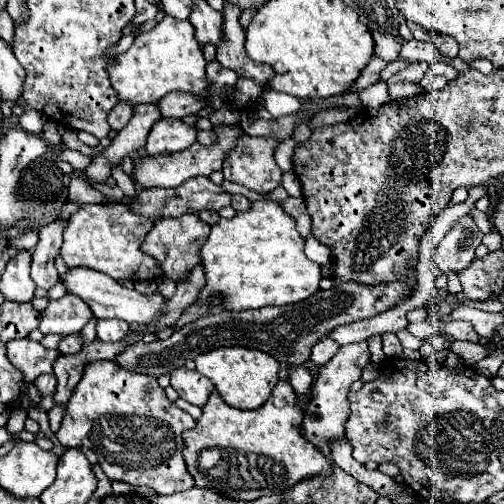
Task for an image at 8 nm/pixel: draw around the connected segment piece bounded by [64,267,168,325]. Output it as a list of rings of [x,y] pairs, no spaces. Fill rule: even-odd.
[[[86,267],[68,269],[68,273],[64,275],[64,285],[66,285],[68,293],[74,293],[82,301],[86,301],[98,319],[118,317],[128,323],[148,325],[148,323],[154,323],[160,317],[164,317],[164,309],[168,305],[168,297],[164,297],[160,291],[154,291],[152,295],[144,295],[144,293],[138,293],[136,289],[128,289],[128,287],[120,285],[118,281],[114,281],[112,277],[108,277],[104,273],[98,273],[98,271],[86,269]]]

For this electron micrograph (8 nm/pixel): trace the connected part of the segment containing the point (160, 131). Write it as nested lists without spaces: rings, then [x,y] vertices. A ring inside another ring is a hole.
[[[160,119],[150,131],[144,151],[150,157],[162,153],[178,153],[196,141],[196,133],[196,127],[190,127],[180,119]]]

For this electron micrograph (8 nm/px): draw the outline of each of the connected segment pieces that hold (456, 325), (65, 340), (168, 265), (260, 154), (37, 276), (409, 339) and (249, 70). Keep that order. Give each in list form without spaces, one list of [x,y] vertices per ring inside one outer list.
[[[446,321],[440,323],[440,329],[444,337],[452,337],[452,339],[462,339],[462,341],[478,341],[480,337],[476,335],[474,327],[466,321]]]
[[[70,335],[70,337],[62,337],[60,345],[58,345],[58,351],[62,355],[72,355],[72,353],[78,353],[82,349],[82,337],[80,335]]]
[[[198,215],[160,217],[158,221],[154,221],[154,229],[146,235],[142,243],[142,251],[160,263],[166,277],[170,277],[172,281],[180,281],[188,275],[188,271],[194,265],[198,265],[198,249],[202,241],[208,237],[208,231],[210,231],[210,225],[204,223]]]
[[[250,135],[238,139],[236,149],[232,149],[222,163],[224,181],[244,185],[256,193],[274,191],[282,177],[282,171],[274,161],[274,149],[278,143],[278,139]]]
[[[56,217],[52,223],[38,229],[40,241],[32,253],[32,279],[42,289],[50,289],[58,283],[58,271],[54,267],[54,261],[60,253],[62,233],[68,221],[70,219]]]
[[[402,329],[402,331],[398,333],[398,339],[402,341],[402,347],[406,347],[406,349],[412,349],[412,351],[420,351],[420,347],[424,345],[424,341],[422,341],[420,337],[412,335],[408,329]]]
[[[224,3],[224,41],[218,45],[216,59],[222,67],[236,71],[240,77],[256,81],[260,87],[268,89],[274,77],[274,69],[270,65],[254,63],[244,51],[244,31],[238,23],[240,9],[236,5]]]

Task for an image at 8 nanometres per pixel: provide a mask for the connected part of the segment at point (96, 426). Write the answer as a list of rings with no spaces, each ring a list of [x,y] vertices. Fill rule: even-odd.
[[[90,361],[84,367],[84,375],[76,385],[62,419],[62,427],[56,439],[66,447],[88,447],[96,453],[100,467],[110,481],[122,481],[132,487],[150,487],[160,495],[172,495],[194,487],[194,479],[186,471],[182,459],[182,437],[180,433],[192,429],[196,421],[182,409],[178,409],[158,385],[156,377],[126,371],[114,361]]]

